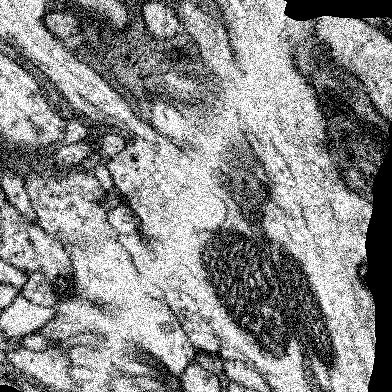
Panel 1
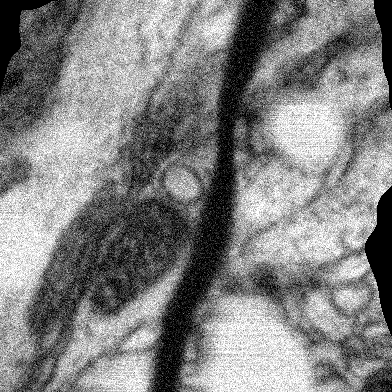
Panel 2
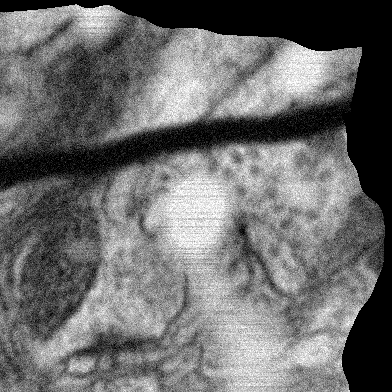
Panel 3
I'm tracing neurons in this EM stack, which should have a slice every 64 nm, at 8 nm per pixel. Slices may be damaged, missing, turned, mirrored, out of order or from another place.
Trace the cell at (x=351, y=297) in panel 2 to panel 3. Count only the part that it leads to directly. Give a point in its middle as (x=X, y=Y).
(x=287, y=272)

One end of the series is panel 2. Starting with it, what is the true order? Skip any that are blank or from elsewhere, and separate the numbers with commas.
2, 1, 3

